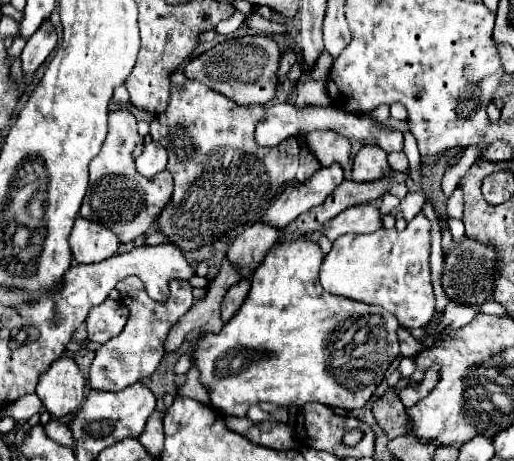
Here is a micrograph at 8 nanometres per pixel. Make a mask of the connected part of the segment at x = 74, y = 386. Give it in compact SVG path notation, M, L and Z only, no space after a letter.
M57 358L41 374L37 396L53 416L69 416L85 400L87 378L73 358Z

